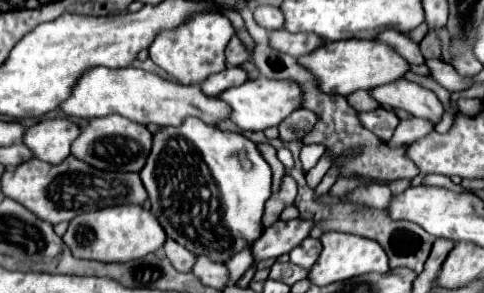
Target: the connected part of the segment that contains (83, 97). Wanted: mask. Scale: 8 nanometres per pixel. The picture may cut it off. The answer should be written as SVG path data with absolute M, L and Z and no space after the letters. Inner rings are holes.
M91 68L75 84L73 94L61 104L61 110L73 118L99 118L109 114L121 114L137 124L157 124L157 126L179 126L187 116L195 116L209 126L217 126L229 120L229 108L219 96L203 94L201 86L183 86L169 82L157 74L145 72L141 68Z

